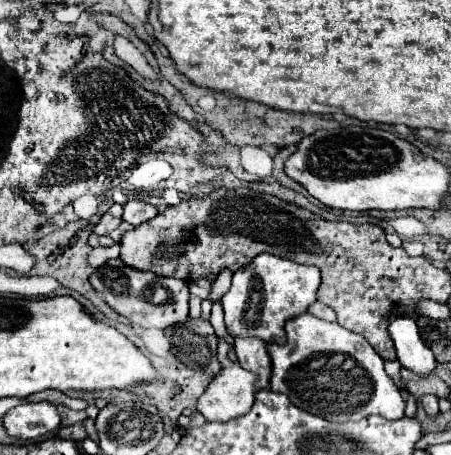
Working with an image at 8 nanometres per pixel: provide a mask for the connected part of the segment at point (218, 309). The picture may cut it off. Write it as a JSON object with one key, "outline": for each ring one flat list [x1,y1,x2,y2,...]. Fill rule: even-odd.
{"outline":[[214,301,214,303,212,303,210,323,212,323,212,327,216,329,216,335,222,337,222,339,226,339,226,341,232,345,232,337,228,335,226,327,224,327,224,311,222,311,222,303,220,303,220,301]]}

